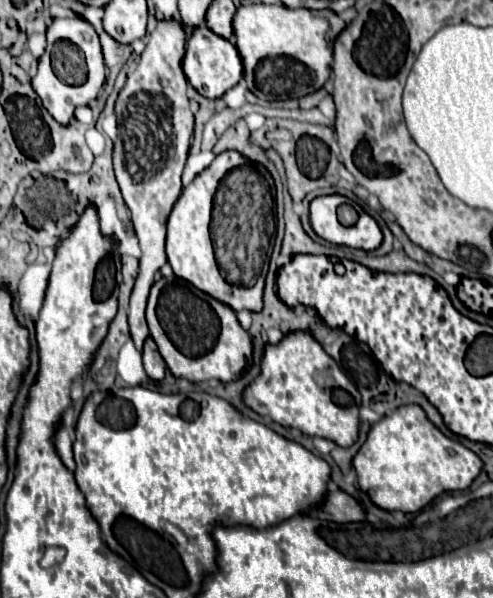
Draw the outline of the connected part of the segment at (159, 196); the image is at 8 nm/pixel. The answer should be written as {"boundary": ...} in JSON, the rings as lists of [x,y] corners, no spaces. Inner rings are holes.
{"boundary":[[[158,22],[136,68],[128,74],[128,82],[118,94],[116,102],[118,140],[114,146],[114,170],[124,202],[132,214],[132,224],[142,250],[140,270],[128,310],[130,334],[138,350],[142,350],[142,344],[148,336],[148,324],[144,316],[146,302],[156,272],[166,264],[166,220],[182,190],[180,178],[194,130],[194,116],[190,112],[186,76],[182,70],[184,38],[186,34],[180,28],[180,22]]]}

